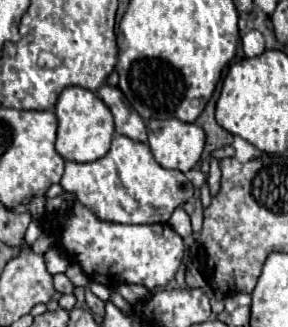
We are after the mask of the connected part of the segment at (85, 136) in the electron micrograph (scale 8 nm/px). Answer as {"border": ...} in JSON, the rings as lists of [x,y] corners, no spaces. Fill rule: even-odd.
{"border":[[[68,86],[62,90],[54,112],[58,116],[56,150],[64,160],[94,162],[110,150],[110,142],[114,138],[114,118],[108,106],[94,92],[80,86]]]}

